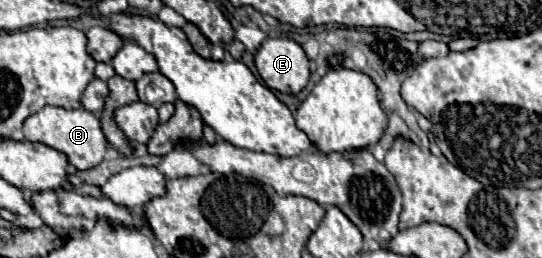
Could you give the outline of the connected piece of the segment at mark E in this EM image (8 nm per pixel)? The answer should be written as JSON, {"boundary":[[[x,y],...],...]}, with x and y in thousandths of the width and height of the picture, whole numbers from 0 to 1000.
{"boundary":[[[491,147],[472,202],[472,264],[494,341],[550,364],[572,302],[572,233],[535,147]]]}

